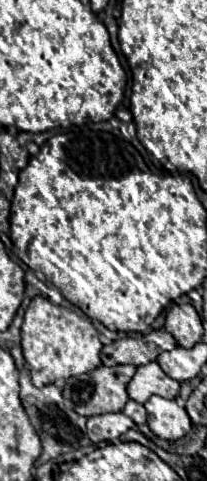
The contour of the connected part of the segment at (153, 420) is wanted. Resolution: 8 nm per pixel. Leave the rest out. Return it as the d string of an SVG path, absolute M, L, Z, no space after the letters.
M153 395L145 403L145 409L147 409L149 429L165 441L177 441L191 431L191 419L187 411L181 405L177 405L177 401L173 399L163 399Z

